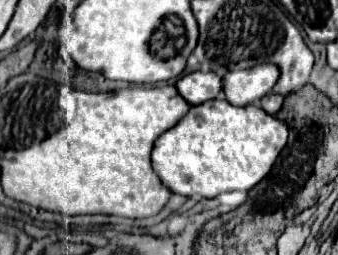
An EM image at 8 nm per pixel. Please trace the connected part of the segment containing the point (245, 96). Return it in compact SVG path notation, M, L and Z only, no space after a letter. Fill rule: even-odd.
M261 64L249 70L227 72L223 76L225 98L235 106L255 104L273 90L277 76L281 76L281 72L277 72L275 64Z

